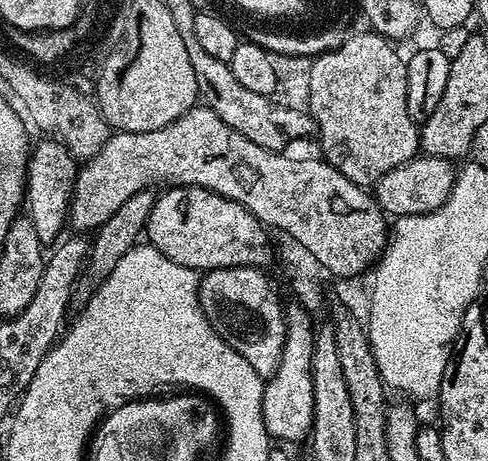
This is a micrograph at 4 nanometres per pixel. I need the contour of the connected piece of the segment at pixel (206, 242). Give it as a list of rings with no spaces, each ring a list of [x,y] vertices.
[[[176,185],[168,188],[166,191],[160,192],[156,199],[155,206],[152,208],[152,213],[148,216],[147,224],[145,226],[145,237],[154,249],[161,251],[169,259],[173,259],[173,263],[183,265],[186,269],[194,269],[196,271],[210,271],[213,269],[228,269],[229,267],[241,267],[242,265],[250,265],[252,267],[267,267],[270,263],[271,257],[273,261],[273,249],[269,244],[267,246],[267,233],[262,221],[258,221],[251,212],[247,210],[243,205],[237,204],[235,201],[231,201],[228,197],[223,197],[219,193],[214,193],[208,189],[202,189],[196,185]]]

